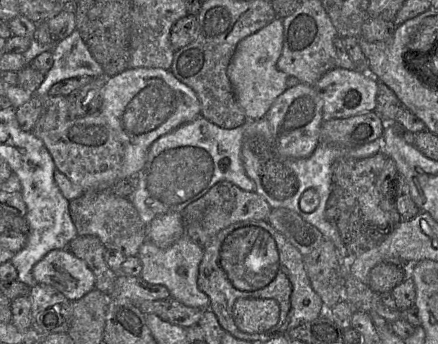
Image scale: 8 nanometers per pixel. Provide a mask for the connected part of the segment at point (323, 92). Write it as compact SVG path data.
M335 67L325 73L313 88L322 100L324 120L375 111L378 80L369 73Z

